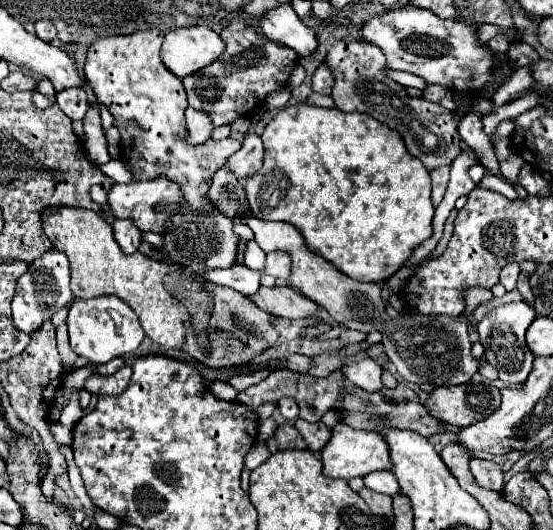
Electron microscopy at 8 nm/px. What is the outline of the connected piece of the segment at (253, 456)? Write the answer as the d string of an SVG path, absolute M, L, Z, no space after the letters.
M255 443L251 449L249 449L249 453L245 455L245 467L249 469L249 471L253 471L257 465L261 465L267 457L269 457L271 453L267 451L267 447L265 447L265 443Z

